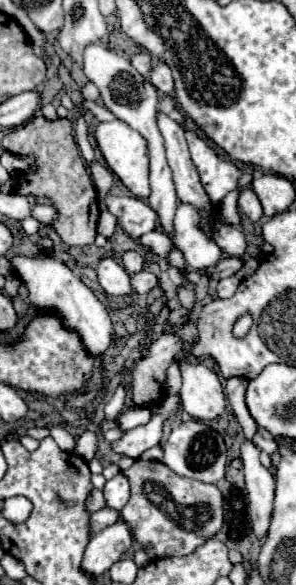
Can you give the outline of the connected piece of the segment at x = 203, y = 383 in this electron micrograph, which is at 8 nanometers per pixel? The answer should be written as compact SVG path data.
M181 356L177 362L183 376L183 386L179 396L185 412L201 422L213 420L219 414L223 414L225 394L217 374L211 368L207 368L203 362L187 356Z

